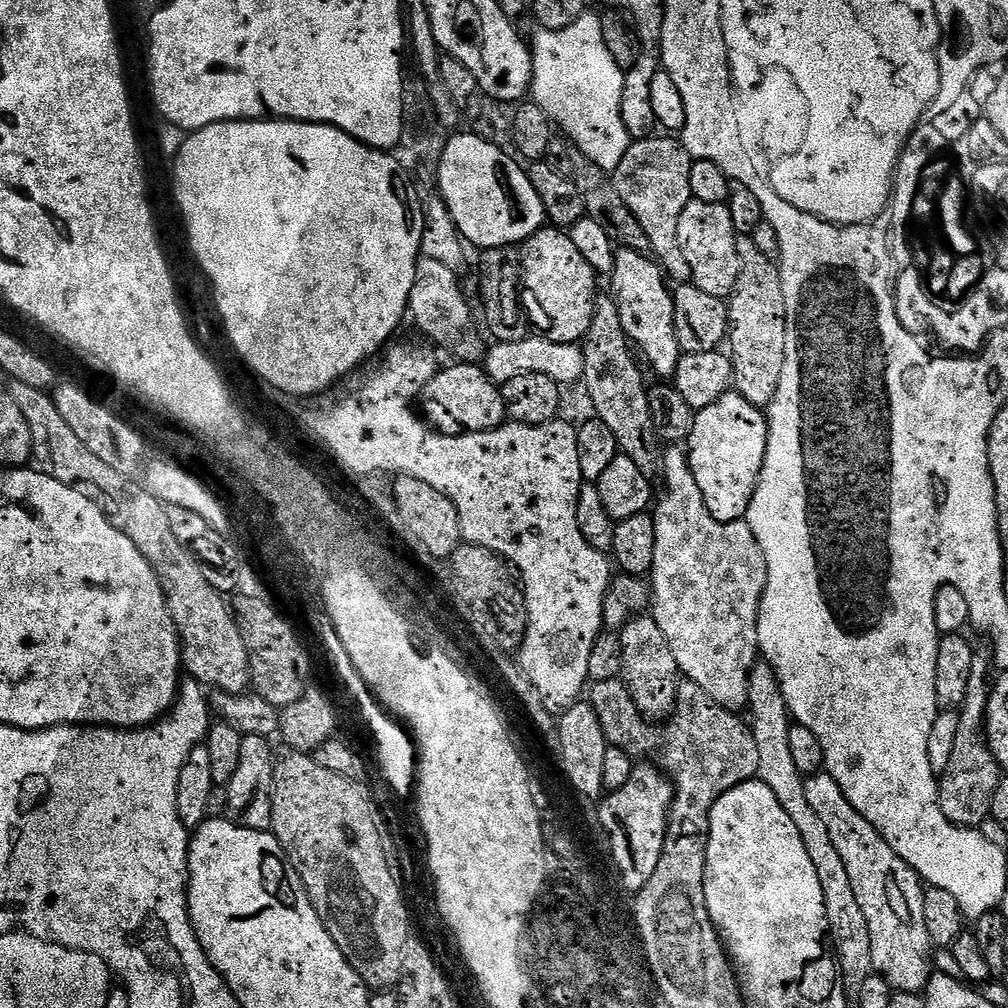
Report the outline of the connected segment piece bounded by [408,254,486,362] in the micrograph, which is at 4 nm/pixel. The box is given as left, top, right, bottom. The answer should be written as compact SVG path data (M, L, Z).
M421 255L416 262L416 281L410 290L408 312L410 320L433 340L433 345L441 344L449 348L457 361L476 362L485 355L486 348L472 333L472 308L464 301L459 278L458 272L447 259L444 261L436 256Z

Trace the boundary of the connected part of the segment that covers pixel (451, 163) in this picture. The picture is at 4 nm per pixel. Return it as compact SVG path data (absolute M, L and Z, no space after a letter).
M471 131L456 134L441 147L438 168L439 197L443 199L448 212L456 224L455 231L462 236L463 241L484 251L492 248L507 248L519 246L530 239L535 232L545 227L546 217L542 198L538 198L538 190L534 190L534 182L530 182L527 171L519 168L508 157L505 149L488 144Z

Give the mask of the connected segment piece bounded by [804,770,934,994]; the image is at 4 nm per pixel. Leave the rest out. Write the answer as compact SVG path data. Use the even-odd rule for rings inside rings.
M821 770L815 776L807 777L804 789L806 790L806 802L810 802L814 814L818 814L818 818L822 818L822 822L830 834L830 842L834 842L834 850L838 850L838 858L842 858L842 862L846 866L846 874L850 874L850 886L854 886L854 898L858 898L858 906L862 910L862 914L866 918L866 926L870 930L873 973L883 976L884 981L896 992L923 993L934 975L932 957L934 945L924 921L925 885L922 883L920 875L906 862L902 862L902 858L898 858L898 854L894 854L894 850L890 850L890 846L884 841L882 834L878 834L878 830L874 830L874 826L870 826L870 822L866 822L866 818L862 818L862 814L858 814L858 810L854 810L854 806L850 806L846 794L842 794L838 782L834 782L834 778L827 772Z

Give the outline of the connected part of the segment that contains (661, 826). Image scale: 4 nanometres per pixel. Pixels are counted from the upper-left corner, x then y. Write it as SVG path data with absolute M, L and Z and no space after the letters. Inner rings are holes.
M637 763L626 786L617 792L608 792L599 801L599 827L608 829L607 847L618 854L611 863L620 871L625 886L632 894L644 888L654 870L658 870L658 858L662 858L662 846L668 829L668 811L672 808L674 785L655 763L652 764Z

